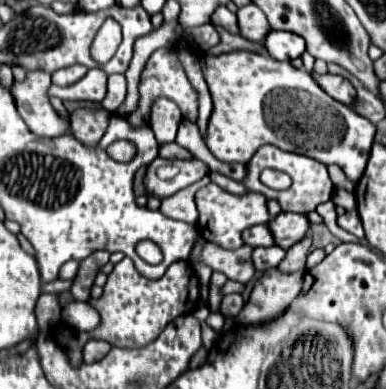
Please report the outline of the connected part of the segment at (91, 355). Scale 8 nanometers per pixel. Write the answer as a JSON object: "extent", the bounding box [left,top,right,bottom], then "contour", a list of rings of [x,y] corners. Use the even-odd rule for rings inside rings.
{"extent":[84,339,112,363],"contour":[[[90,339],[84,345],[84,363],[96,363],[100,361],[108,351],[112,349],[112,345],[108,341],[100,341],[100,339]]]}

